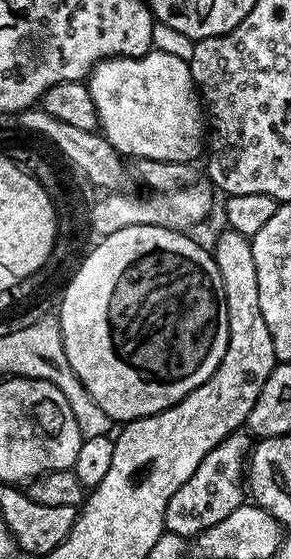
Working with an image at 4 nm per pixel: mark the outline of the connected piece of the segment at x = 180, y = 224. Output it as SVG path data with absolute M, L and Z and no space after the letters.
M206 182L194 183L192 187L186 187L180 191L173 191L160 195L152 194L151 199L138 199L135 195L123 195L124 193L107 193L99 199L89 211L90 230L98 233L110 233L117 229L125 229L129 225L157 225L168 227L170 231L190 232L190 227L195 227L211 211L211 195L213 191Z

